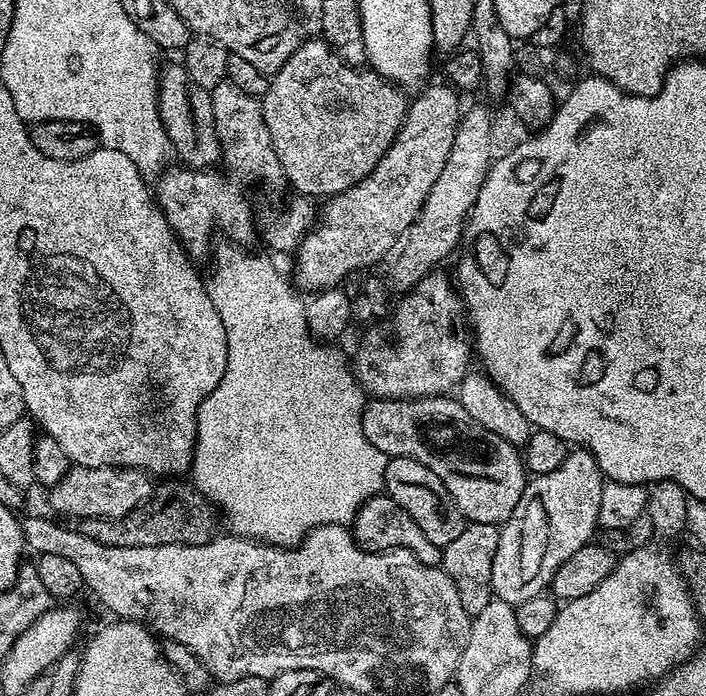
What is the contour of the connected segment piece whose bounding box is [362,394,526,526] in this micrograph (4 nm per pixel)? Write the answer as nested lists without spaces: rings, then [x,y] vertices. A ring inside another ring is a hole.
[[[451,395],[413,400],[369,399],[362,414],[362,434],[370,438],[370,446],[378,446],[389,458],[409,456],[414,462],[422,462],[422,466],[430,466],[450,490],[450,498],[454,498],[465,521],[505,524],[524,493],[526,469],[521,449],[506,442],[506,438],[498,438],[486,426],[478,426],[459,399]]]

